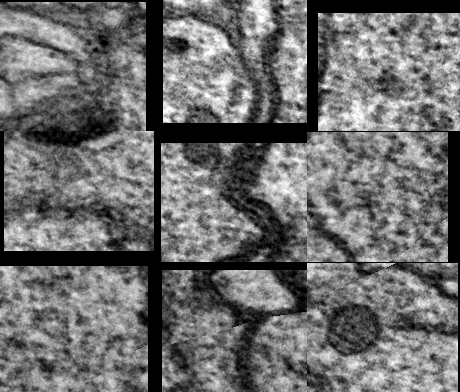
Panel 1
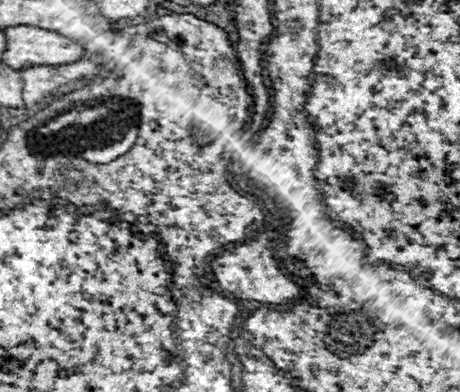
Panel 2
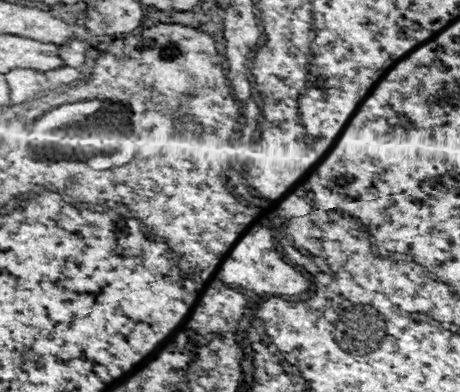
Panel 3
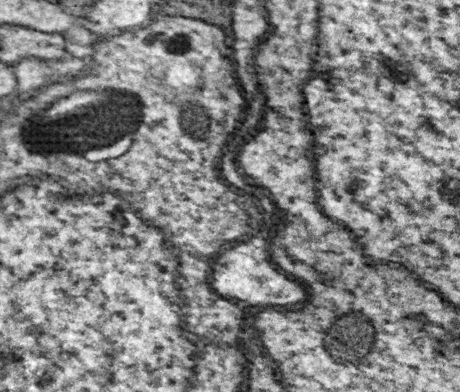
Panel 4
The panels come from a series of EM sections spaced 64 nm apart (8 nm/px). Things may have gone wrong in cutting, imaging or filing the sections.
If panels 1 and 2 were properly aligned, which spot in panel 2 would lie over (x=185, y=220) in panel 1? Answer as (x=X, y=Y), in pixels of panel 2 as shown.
(x=187, y=206)

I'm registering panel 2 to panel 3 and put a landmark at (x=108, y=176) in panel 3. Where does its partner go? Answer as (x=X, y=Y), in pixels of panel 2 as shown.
(x=105, y=170)

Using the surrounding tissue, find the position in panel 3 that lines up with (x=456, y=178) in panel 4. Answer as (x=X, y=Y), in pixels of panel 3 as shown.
(x=449, y=175)

